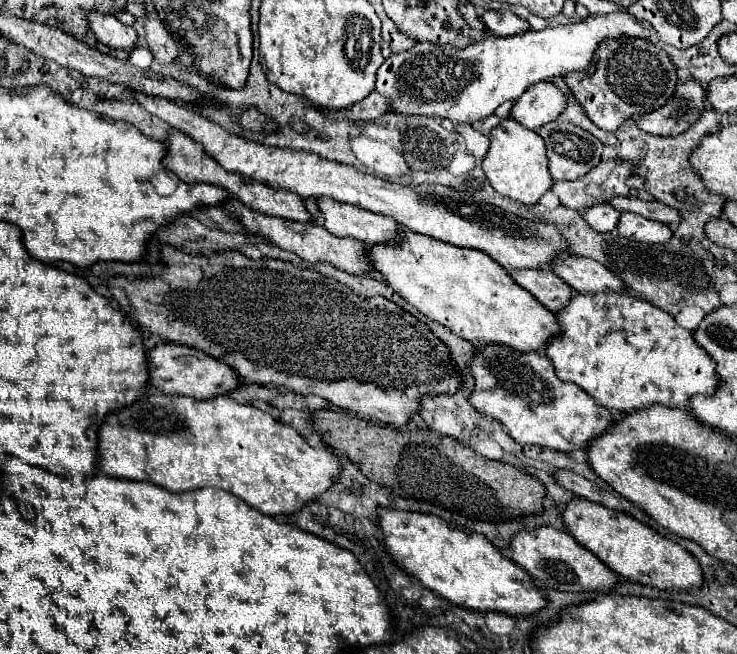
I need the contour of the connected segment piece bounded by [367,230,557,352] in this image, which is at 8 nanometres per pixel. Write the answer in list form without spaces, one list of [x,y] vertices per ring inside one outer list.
[[[403,230],[401,232],[401,242],[387,242],[387,244],[375,244],[367,250],[367,258],[373,266],[373,276],[375,278],[381,278],[387,286],[391,286],[393,292],[397,292],[405,302],[409,302],[413,308],[417,308],[421,314],[425,314],[429,320],[433,322],[439,322],[441,326],[445,326],[447,330],[451,330],[453,334],[465,338],[465,340],[481,340],[481,342],[497,342],[497,344],[507,344],[515,350],[521,350],[521,352],[535,352],[539,350],[541,346],[545,346],[545,338],[551,338],[553,334],[557,334],[557,322],[555,322],[555,314],[553,312],[547,312],[527,290],[521,290],[521,286],[517,286],[513,280],[509,280],[509,274],[505,268],[501,268],[497,262],[493,262],[493,258],[489,258],[485,252],[477,252],[477,250],[471,250],[471,248],[459,248],[459,246],[453,246],[453,244],[445,244],[441,240],[435,240],[435,238],[429,238],[429,236],[421,236],[421,234],[415,234],[415,232],[409,232],[409,230]]]

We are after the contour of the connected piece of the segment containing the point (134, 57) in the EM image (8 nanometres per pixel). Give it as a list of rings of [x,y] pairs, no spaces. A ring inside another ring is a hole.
[[[139,42],[139,48],[133,50],[133,54],[129,54],[129,62],[131,62],[133,66],[137,66],[139,70],[151,68],[153,56],[151,56],[151,52],[147,50],[147,44],[145,44],[145,42]]]

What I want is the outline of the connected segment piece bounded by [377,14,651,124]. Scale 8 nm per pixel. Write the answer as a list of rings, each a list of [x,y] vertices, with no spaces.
[[[611,14],[611,16],[589,16],[581,24],[573,26],[557,26],[541,32],[523,32],[507,38],[487,36],[475,44],[465,48],[455,48],[453,44],[433,44],[433,42],[417,42],[411,50],[391,54],[383,66],[377,70],[377,92],[389,100],[389,112],[399,116],[427,116],[427,118],[447,118],[455,124],[473,124],[483,120],[495,112],[507,100],[517,100],[531,84],[543,82],[551,76],[563,76],[573,70],[587,70],[591,56],[597,44],[605,38],[619,36],[637,36],[647,38],[651,28],[645,24],[631,22],[627,14]]]

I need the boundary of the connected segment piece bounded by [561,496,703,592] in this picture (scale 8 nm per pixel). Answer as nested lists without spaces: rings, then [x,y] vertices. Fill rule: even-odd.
[[[573,498],[561,508],[563,524],[569,534],[587,550],[591,550],[605,566],[609,566],[617,576],[639,582],[645,586],[653,586],[659,590],[681,590],[701,586],[701,566],[699,562],[679,544],[671,542],[665,536],[659,536],[653,528],[637,522],[625,512],[605,508],[597,502],[587,502],[585,498]]]

